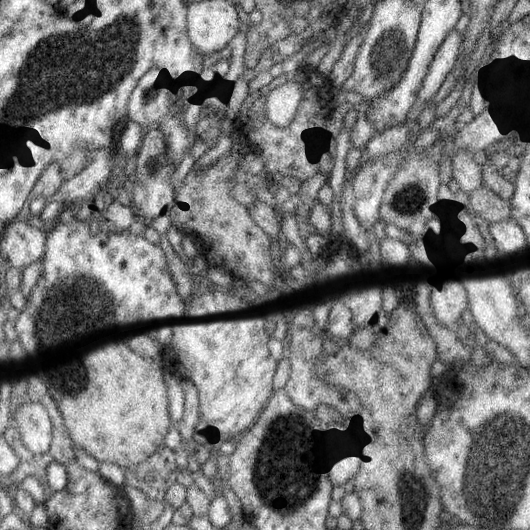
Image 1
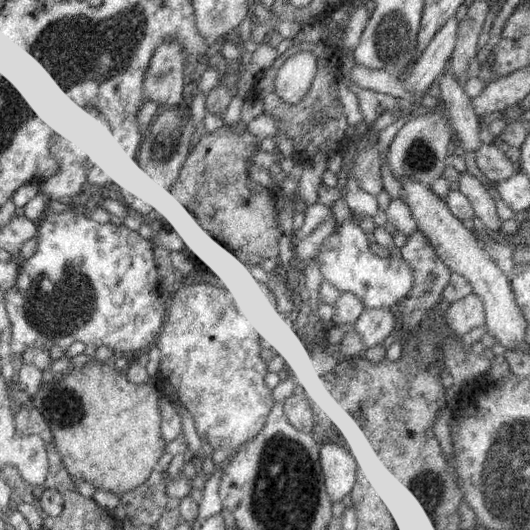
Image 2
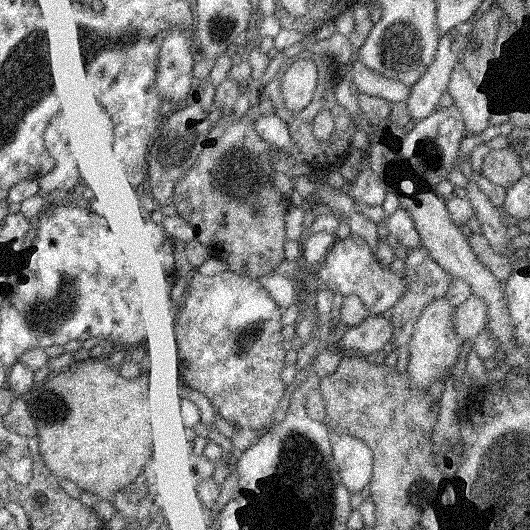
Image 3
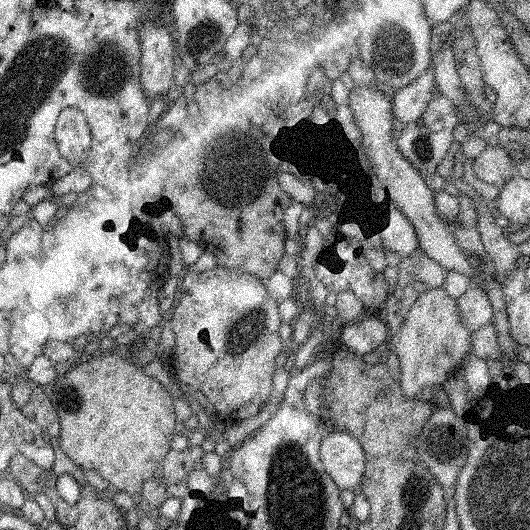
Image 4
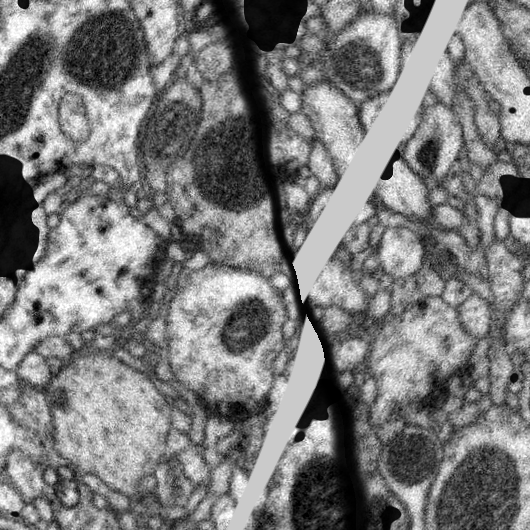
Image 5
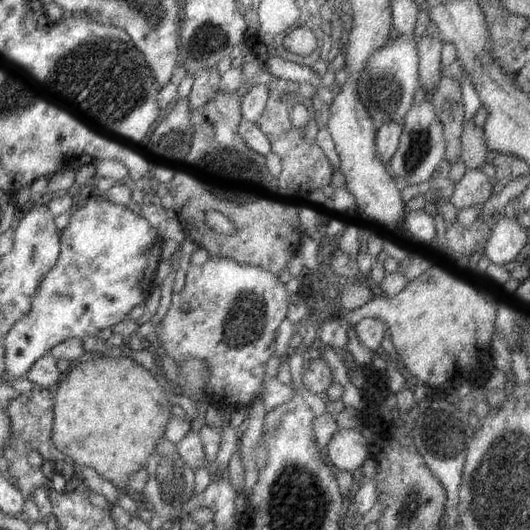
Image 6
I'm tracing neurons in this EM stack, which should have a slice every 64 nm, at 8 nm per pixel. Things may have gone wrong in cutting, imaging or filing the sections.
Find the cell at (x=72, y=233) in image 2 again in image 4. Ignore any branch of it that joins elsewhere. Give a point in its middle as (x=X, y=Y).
(x=106, y=269)

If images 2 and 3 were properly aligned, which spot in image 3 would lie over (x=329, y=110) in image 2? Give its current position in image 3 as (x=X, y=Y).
(x=330, y=117)

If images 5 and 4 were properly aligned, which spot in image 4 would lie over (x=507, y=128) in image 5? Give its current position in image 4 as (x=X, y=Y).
(x=502, y=113)

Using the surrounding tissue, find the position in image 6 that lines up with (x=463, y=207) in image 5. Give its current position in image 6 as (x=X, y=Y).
(x=439, y=220)

